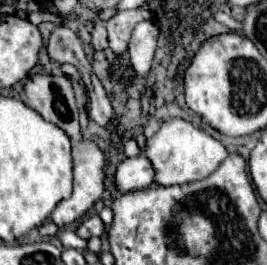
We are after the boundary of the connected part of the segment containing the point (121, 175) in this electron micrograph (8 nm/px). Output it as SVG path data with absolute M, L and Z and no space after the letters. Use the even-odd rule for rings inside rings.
M144 155L124 159L116 167L116 177L114 177L114 187L120 189L122 193L126 191L138 191L150 187L152 181L152 165L148 165L148 159Z

